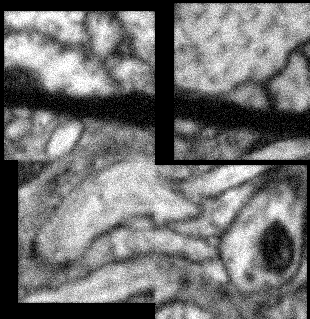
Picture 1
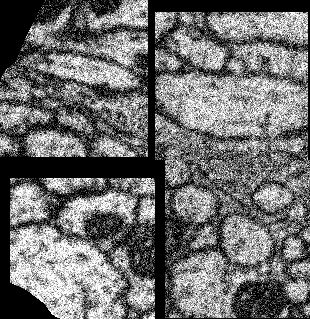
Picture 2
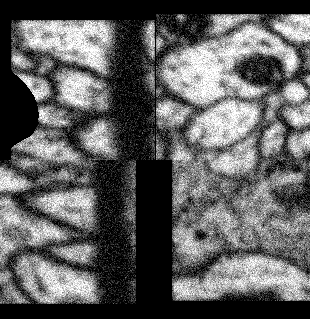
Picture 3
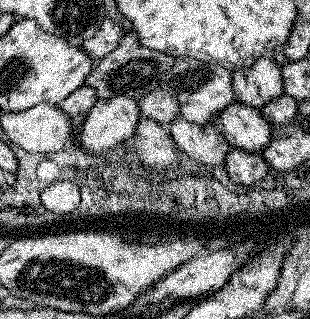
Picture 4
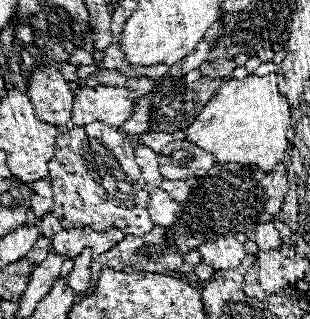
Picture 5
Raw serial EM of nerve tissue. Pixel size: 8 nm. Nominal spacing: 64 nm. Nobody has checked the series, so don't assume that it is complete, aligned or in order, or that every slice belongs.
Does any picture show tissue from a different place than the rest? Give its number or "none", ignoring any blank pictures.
5

